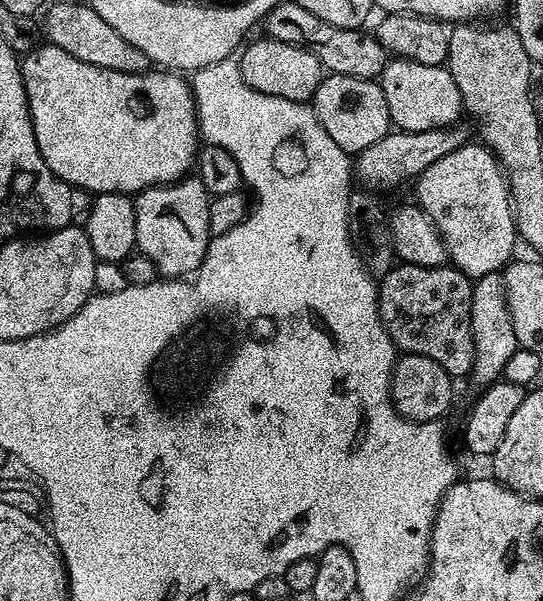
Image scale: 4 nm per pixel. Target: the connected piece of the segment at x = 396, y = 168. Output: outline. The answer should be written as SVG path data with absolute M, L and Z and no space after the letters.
M464 121L452 123L449 127L439 127L434 130L402 131L394 129L369 149L364 149L357 154L354 161L356 173L365 188L372 191L383 191L402 184L411 182L429 168L434 161L452 153L454 149L462 149L473 138L474 131L464 124Z

